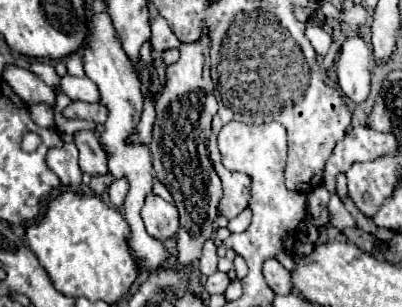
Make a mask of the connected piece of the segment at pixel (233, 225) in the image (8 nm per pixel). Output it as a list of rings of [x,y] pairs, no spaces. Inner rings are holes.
[[[244,208],[236,218],[230,220],[228,230],[230,232],[244,232],[250,226],[250,218],[252,218],[252,210],[250,208]]]

